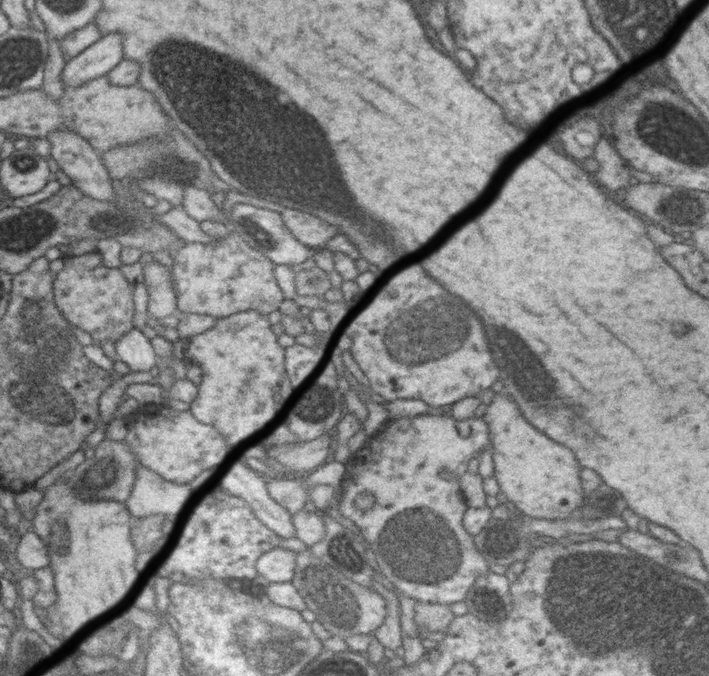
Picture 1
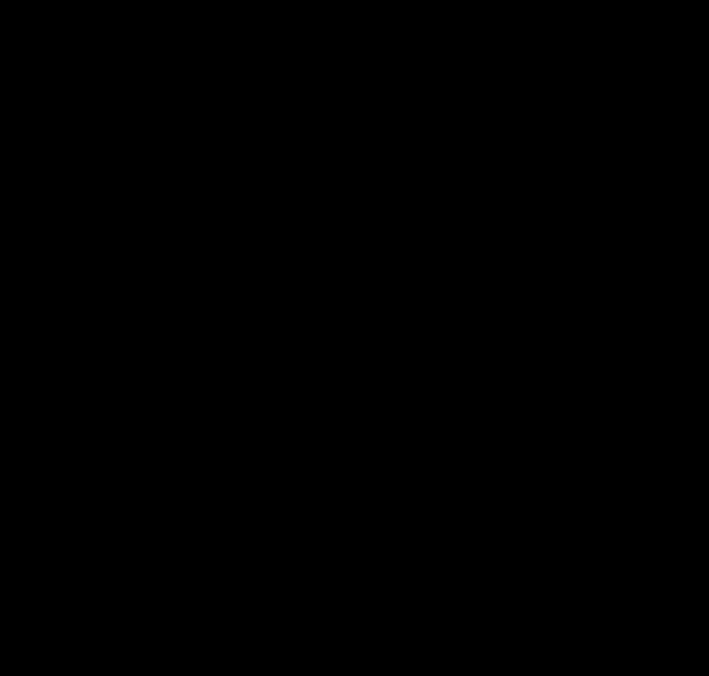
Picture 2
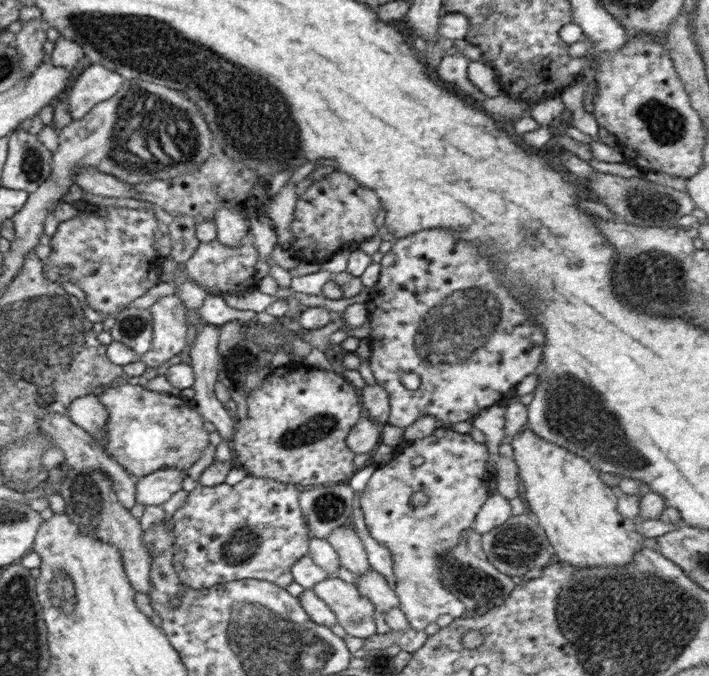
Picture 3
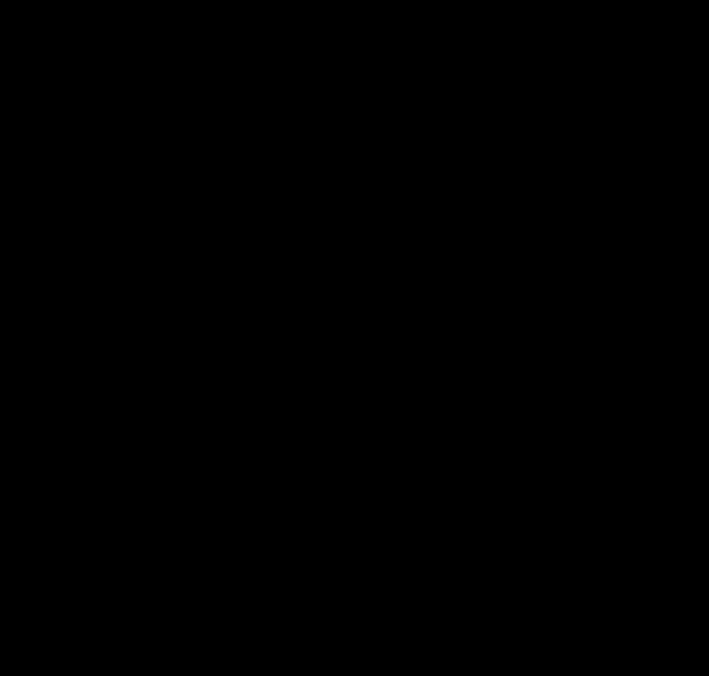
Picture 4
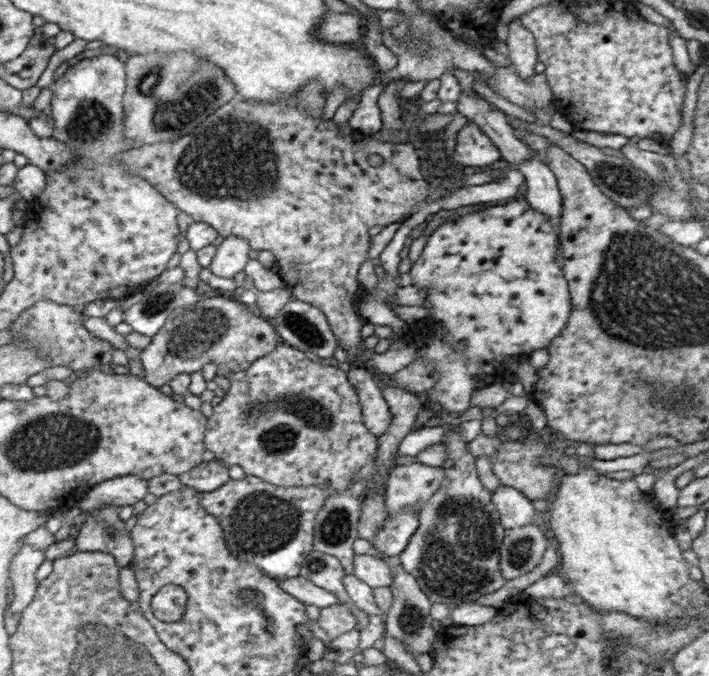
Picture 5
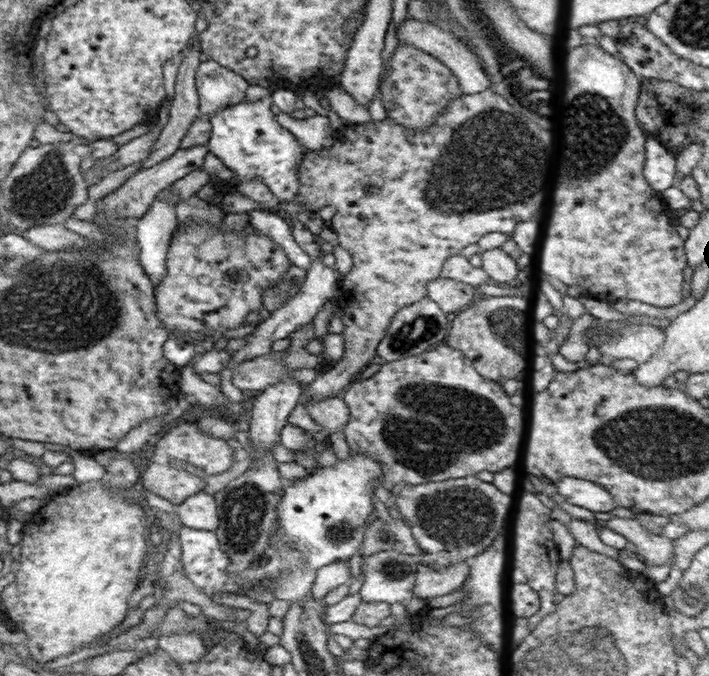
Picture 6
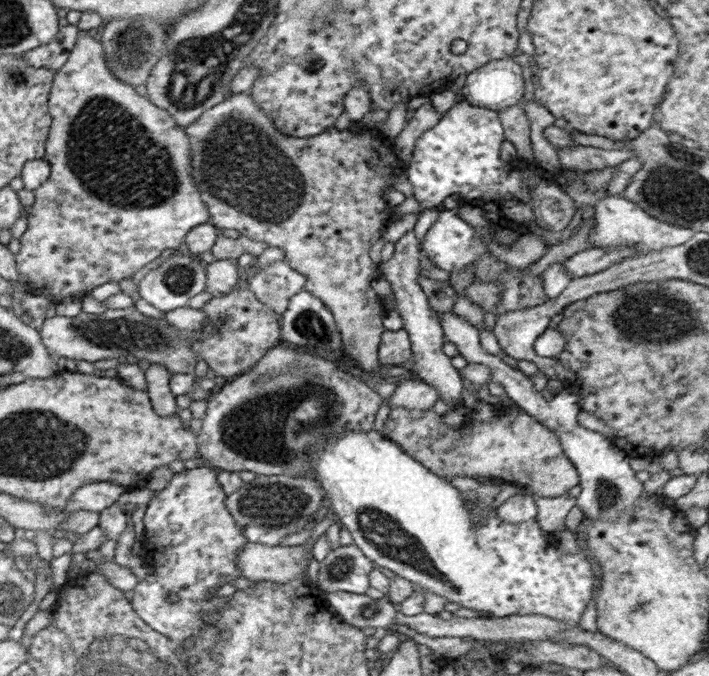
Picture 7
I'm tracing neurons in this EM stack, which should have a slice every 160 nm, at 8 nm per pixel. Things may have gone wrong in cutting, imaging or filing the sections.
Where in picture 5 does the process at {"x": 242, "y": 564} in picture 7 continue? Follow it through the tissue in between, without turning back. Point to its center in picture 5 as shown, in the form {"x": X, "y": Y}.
{"x": 303, "y": 590}

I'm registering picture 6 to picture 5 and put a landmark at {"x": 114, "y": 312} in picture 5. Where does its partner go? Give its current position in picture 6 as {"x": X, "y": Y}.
{"x": 577, "y": 311}

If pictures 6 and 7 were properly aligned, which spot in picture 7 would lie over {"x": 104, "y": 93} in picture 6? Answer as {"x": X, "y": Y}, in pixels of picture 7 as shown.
{"x": 609, "y": 93}

